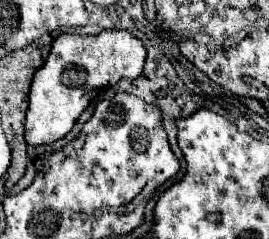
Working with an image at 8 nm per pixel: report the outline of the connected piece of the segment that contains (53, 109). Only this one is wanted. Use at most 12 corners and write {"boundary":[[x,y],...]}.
{"boundary":[[128,30],[60,34],[34,74],[26,142],[64,138],[90,90],[136,78]]}

